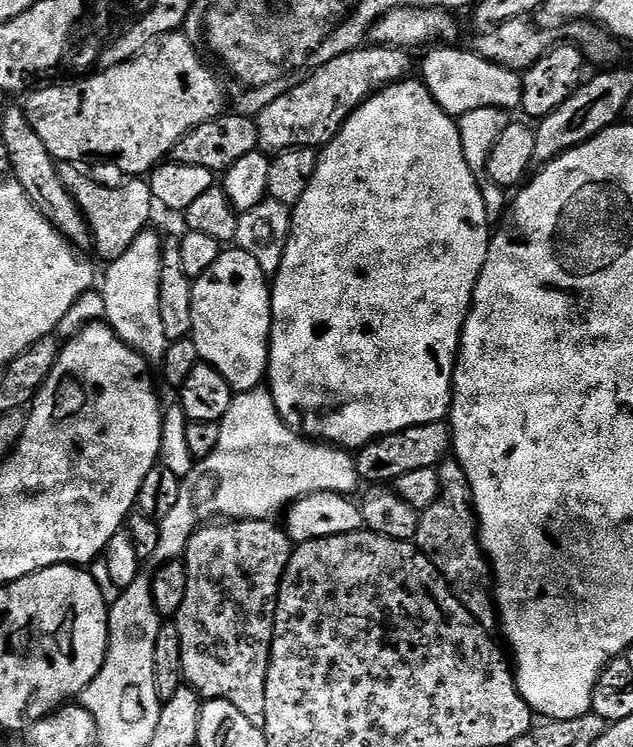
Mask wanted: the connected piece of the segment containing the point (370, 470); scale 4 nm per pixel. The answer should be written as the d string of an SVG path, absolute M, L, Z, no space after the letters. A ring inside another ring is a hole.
M447 423L410 426L405 432L379 436L355 453L356 469L361 481L368 486L388 486L402 474L413 470L436 468L452 452L452 430Z

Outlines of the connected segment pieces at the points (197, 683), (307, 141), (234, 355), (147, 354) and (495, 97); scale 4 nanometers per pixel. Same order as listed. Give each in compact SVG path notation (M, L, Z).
M229 519L227 522L209 522L200 528L190 538L188 549L184 551L182 557L186 566L186 598L182 601L179 610L176 611L174 623L178 626L178 638L182 638L182 670L187 687L193 688L204 700L225 700L238 706L238 710L242 710L242 714L246 714L246 718L250 718L250 722L259 725L263 725L266 718L266 674L272 653L280 583L284 577L284 571L288 569L293 547L292 541L288 539L287 531L281 525L279 528L272 520Z
M361 46L352 52L338 54L334 62L326 62L306 82L294 86L282 98L274 98L266 110L255 117L258 126L259 151L265 154L285 152L291 148L315 148L330 143L340 133L348 116L354 114L375 92L389 84L405 79L412 68L412 60L402 48Z
M239 246L225 247L220 253L218 262L214 262L214 266L210 266L210 270L206 270L206 274L202 274L202 278L194 281L192 301L194 302L194 326L192 327L191 339L195 340L198 346L201 361L218 369L222 378L226 378L226 382L230 382L233 393L252 392L254 389L261 387L268 374L268 345L272 343L272 289L270 287L270 277L262 270L262 266L258 266L256 259L251 254L246 254L246 250L242 250Z
M146 230L134 238L134 243L122 258L107 265L108 273L103 273L102 291L106 298L104 320L115 330L118 338L131 346L139 356L149 362L163 361L169 341L162 326L162 306L160 305L160 279L162 278L162 250L164 244L153 230Z
M436 46L429 52L432 53L425 58L419 75L438 102L438 106L442 106L449 116L459 118L470 110L483 108L520 108L524 85L521 73L511 72L508 68L498 66L471 50L459 52L456 46Z

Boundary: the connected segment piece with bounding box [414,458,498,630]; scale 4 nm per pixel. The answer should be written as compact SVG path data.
M454 458L439 465L440 498L425 512L420 513L416 549L440 572L440 577L452 587L452 592L470 610L470 614L483 628L492 630L498 624L498 607L494 595L492 565L480 545L476 505L472 502L470 478Z

